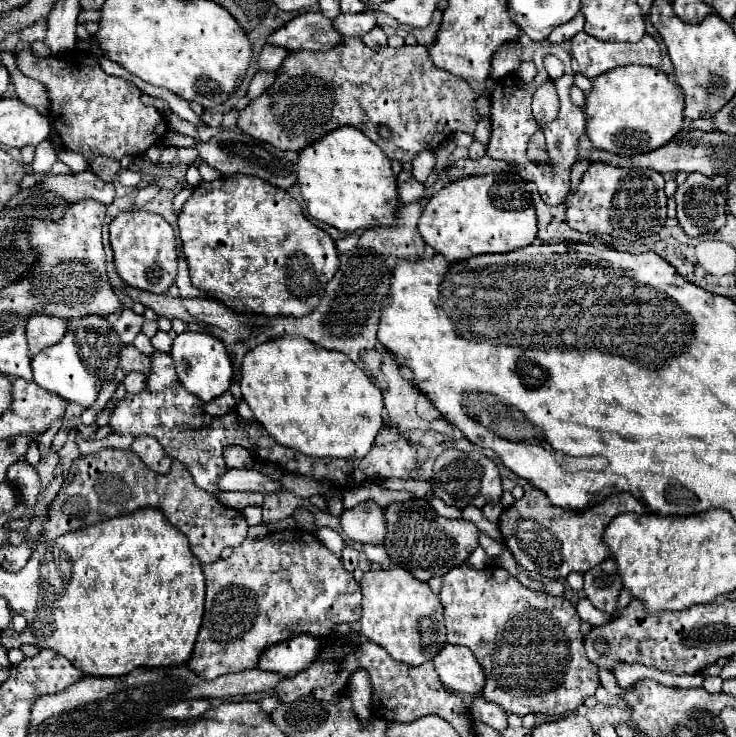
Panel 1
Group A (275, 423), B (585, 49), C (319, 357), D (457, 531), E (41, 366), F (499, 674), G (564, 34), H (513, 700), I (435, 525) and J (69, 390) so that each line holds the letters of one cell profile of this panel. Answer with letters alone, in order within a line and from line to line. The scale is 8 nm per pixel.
A C
B
D I
E J
F H
G

